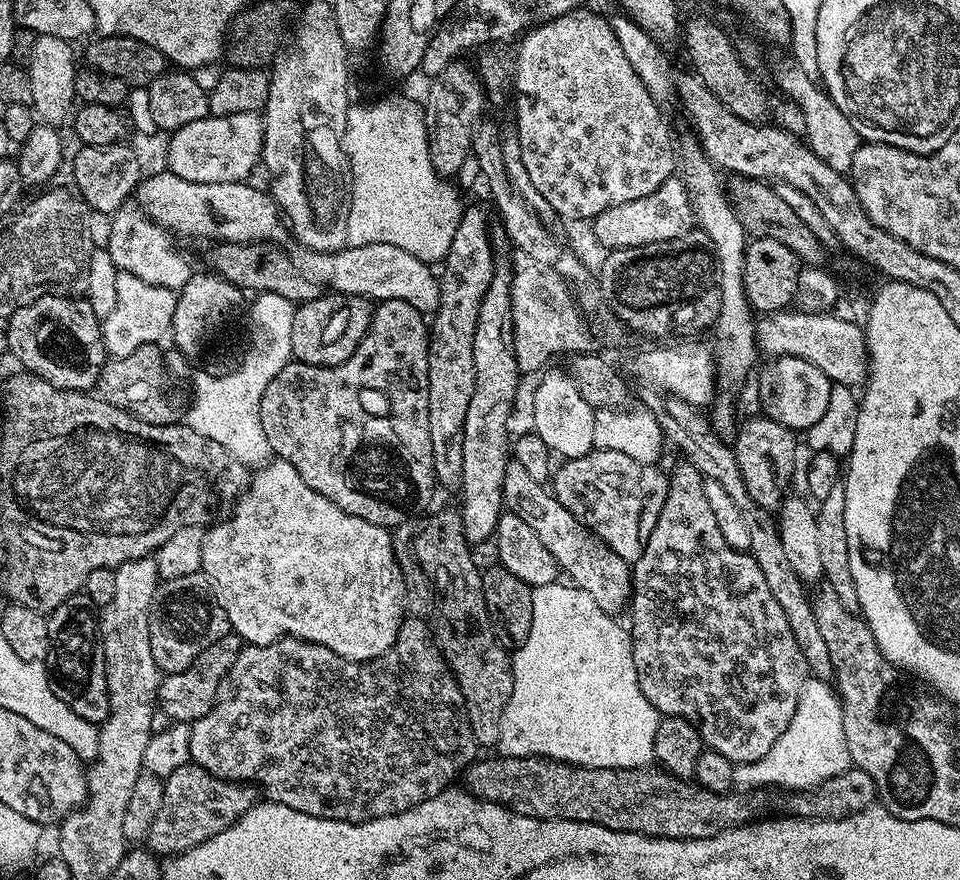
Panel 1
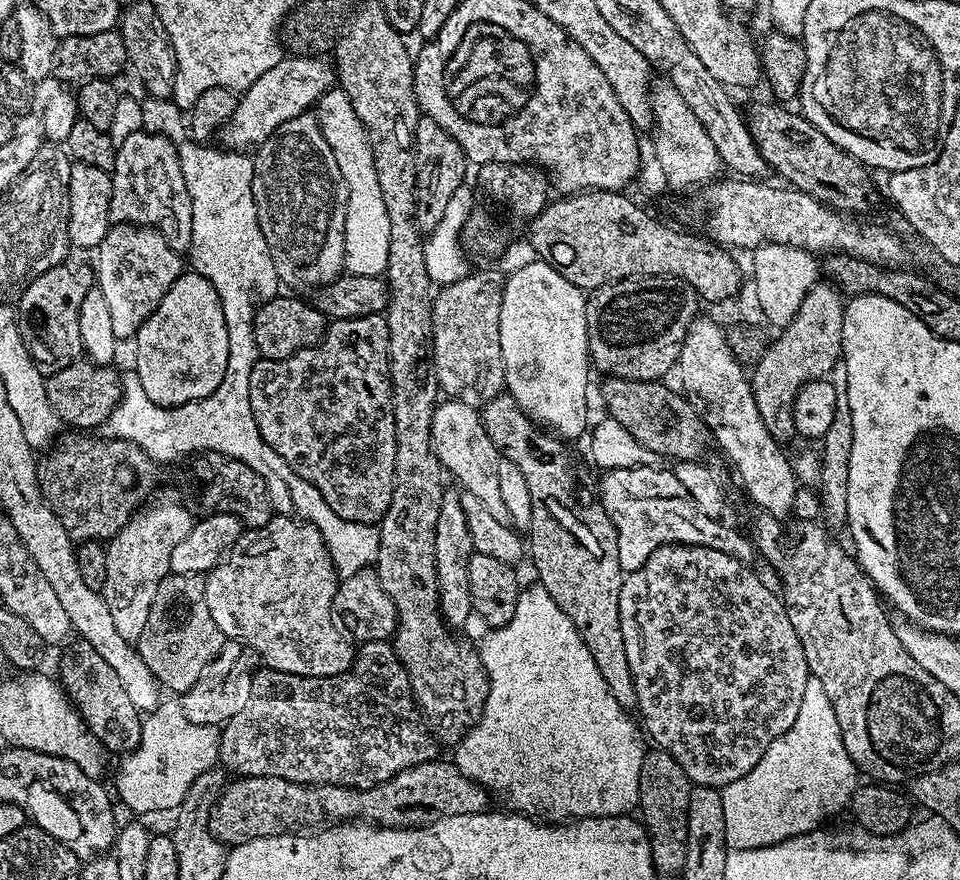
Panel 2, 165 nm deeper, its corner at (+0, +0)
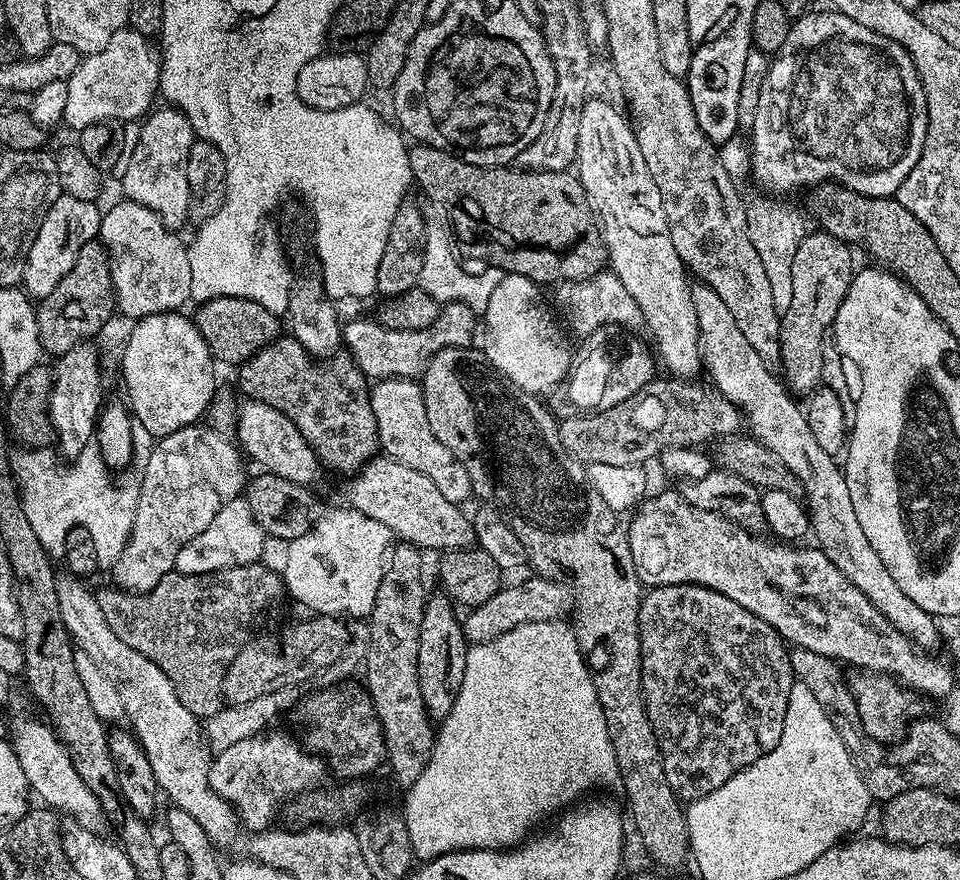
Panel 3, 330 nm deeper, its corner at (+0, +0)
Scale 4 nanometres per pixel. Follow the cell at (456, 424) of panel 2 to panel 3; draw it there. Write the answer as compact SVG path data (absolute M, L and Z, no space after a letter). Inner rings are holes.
M390 377L377 379L371 385L372 409L374 410L374 422L378 426L378 438L380 448L398 464L405 464L430 478L442 494L450 502L463 505L464 500L471 501L472 483L470 474L456 461L454 454L446 450L438 438L434 438L434 430L430 430L430 422L426 418L426 406L424 405L423 387L415 379L402 377Z

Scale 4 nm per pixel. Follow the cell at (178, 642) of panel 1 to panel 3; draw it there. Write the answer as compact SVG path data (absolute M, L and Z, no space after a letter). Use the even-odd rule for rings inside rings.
M257 562L210 574L182 574L174 570L166 574L166 578L162 578L162 582L158 582L158 586L154 586L154 590L149 592L126 592L123 588L109 586L98 592L96 602L110 630L114 630L114 634L122 638L126 646L150 658L150 662L158 665L162 674L170 678L182 706L186 706L186 710L190 710L190 714L198 718L207 718L218 714L225 703L222 682L226 678L230 662L234 662L234 658L249 639L248 627L284 591L281 573L277 569L275 572L274 569L267 568L264 562Z

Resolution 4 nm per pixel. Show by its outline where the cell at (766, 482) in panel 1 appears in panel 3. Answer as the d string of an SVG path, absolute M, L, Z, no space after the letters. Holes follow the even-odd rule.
M809 231L802 238L794 262L790 262L790 278L794 294L790 298L790 310L780 318L780 362L784 368L782 380L797 397L804 398L822 384L822 342L835 325L838 306L850 290L854 275L853 249L829 232Z

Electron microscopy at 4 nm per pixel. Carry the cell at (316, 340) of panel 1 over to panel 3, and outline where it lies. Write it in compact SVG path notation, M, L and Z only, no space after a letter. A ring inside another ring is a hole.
M223 296L205 300L197 308L200 309L194 313L196 328L202 334L208 349L212 351L213 357L221 365L245 364L258 350L280 339L282 335L281 317L275 312L266 310L266 306L258 306L258 302L250 302L246 298Z

